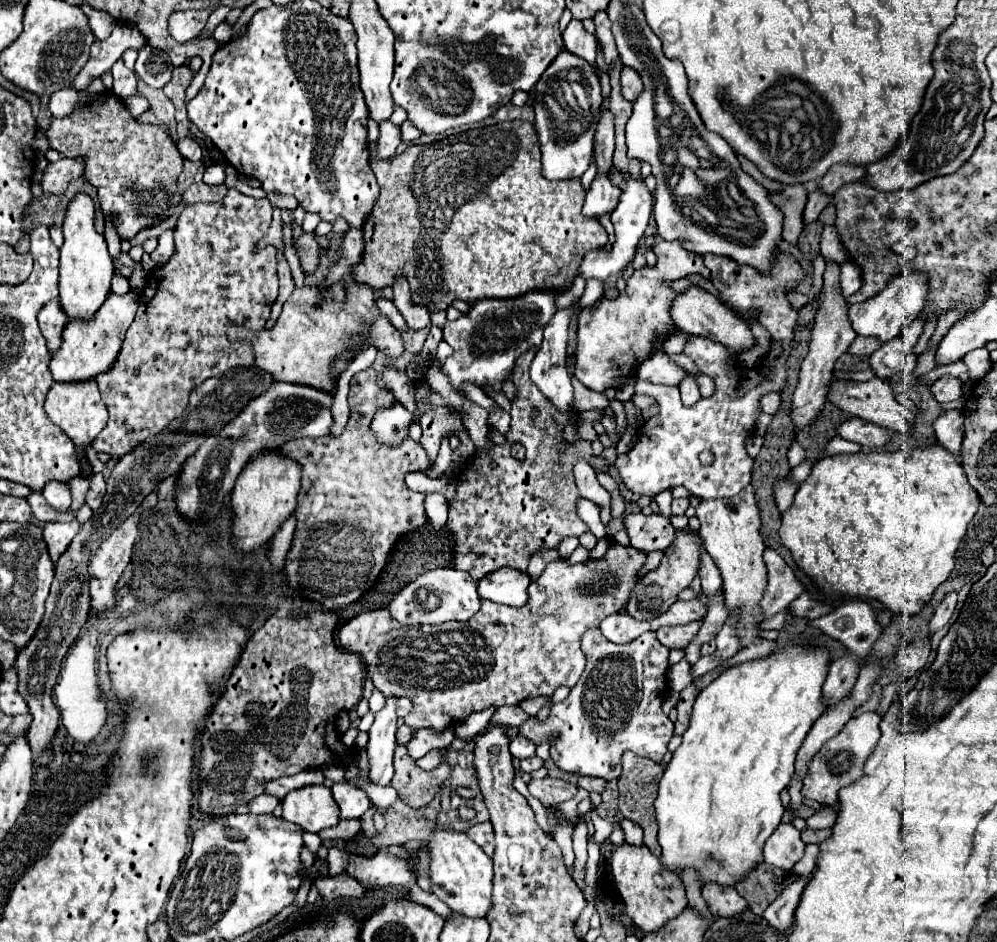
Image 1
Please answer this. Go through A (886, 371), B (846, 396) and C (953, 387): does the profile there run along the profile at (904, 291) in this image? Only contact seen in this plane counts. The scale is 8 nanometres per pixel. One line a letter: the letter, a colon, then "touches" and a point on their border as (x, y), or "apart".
A: touches (891, 339)
B: apart
C: apart

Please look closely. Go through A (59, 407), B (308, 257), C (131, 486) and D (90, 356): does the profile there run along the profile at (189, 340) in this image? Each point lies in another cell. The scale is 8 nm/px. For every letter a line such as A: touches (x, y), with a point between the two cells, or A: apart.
A: touches (107, 411)
B: apart
C: touches (185, 407)
D: touches (124, 338)

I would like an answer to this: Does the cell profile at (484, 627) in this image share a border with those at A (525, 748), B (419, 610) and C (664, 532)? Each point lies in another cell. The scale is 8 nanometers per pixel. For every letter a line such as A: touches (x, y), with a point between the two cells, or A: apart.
A: apart
B: touches (433, 623)
C: touches (637, 549)

